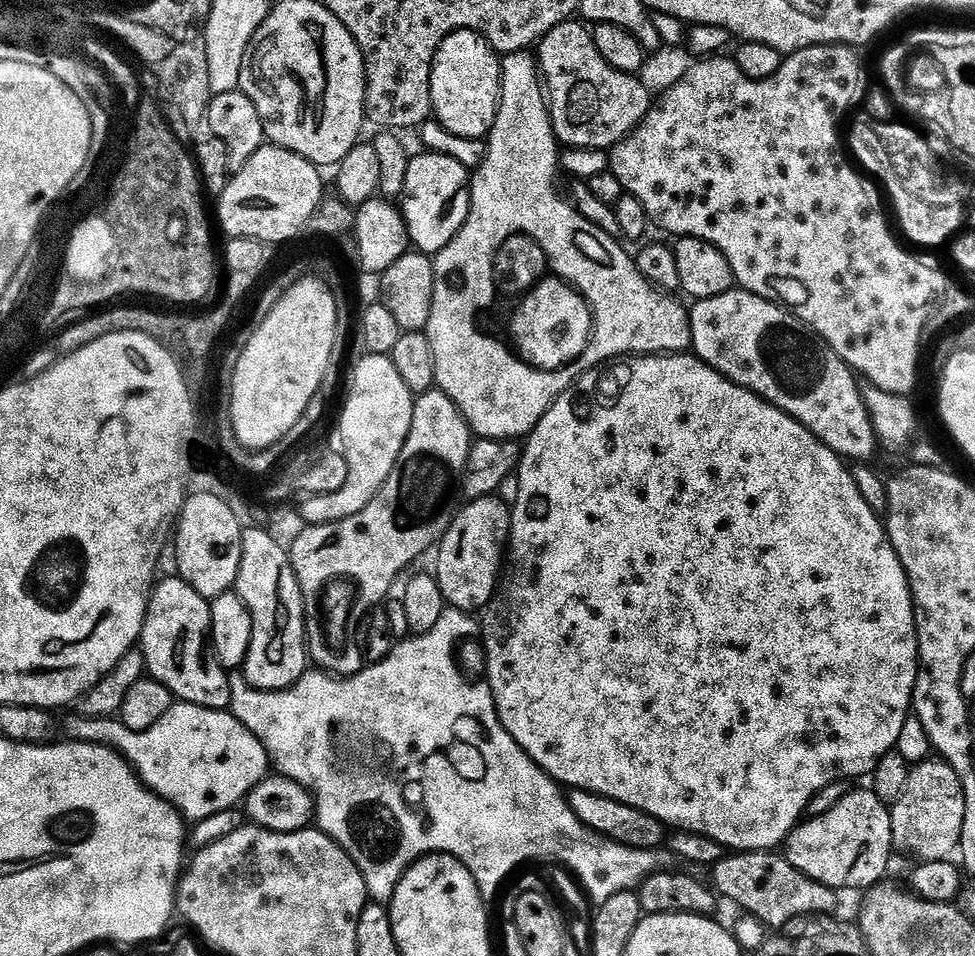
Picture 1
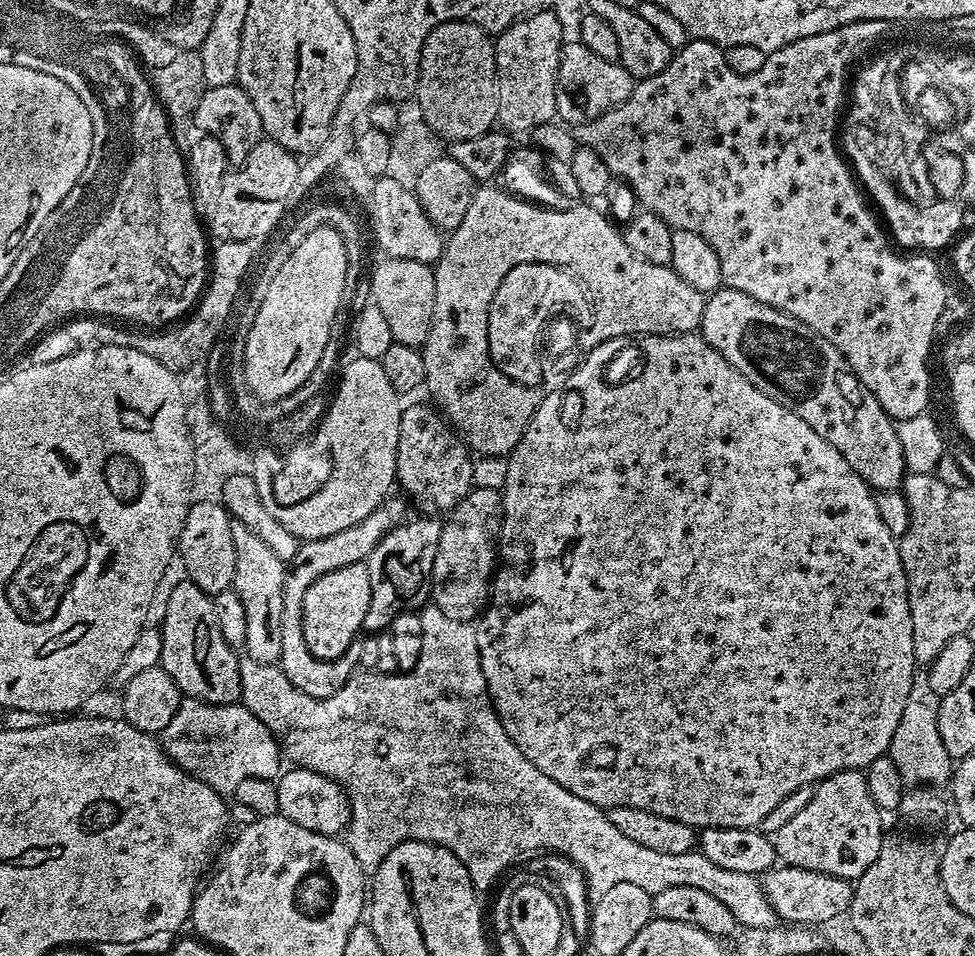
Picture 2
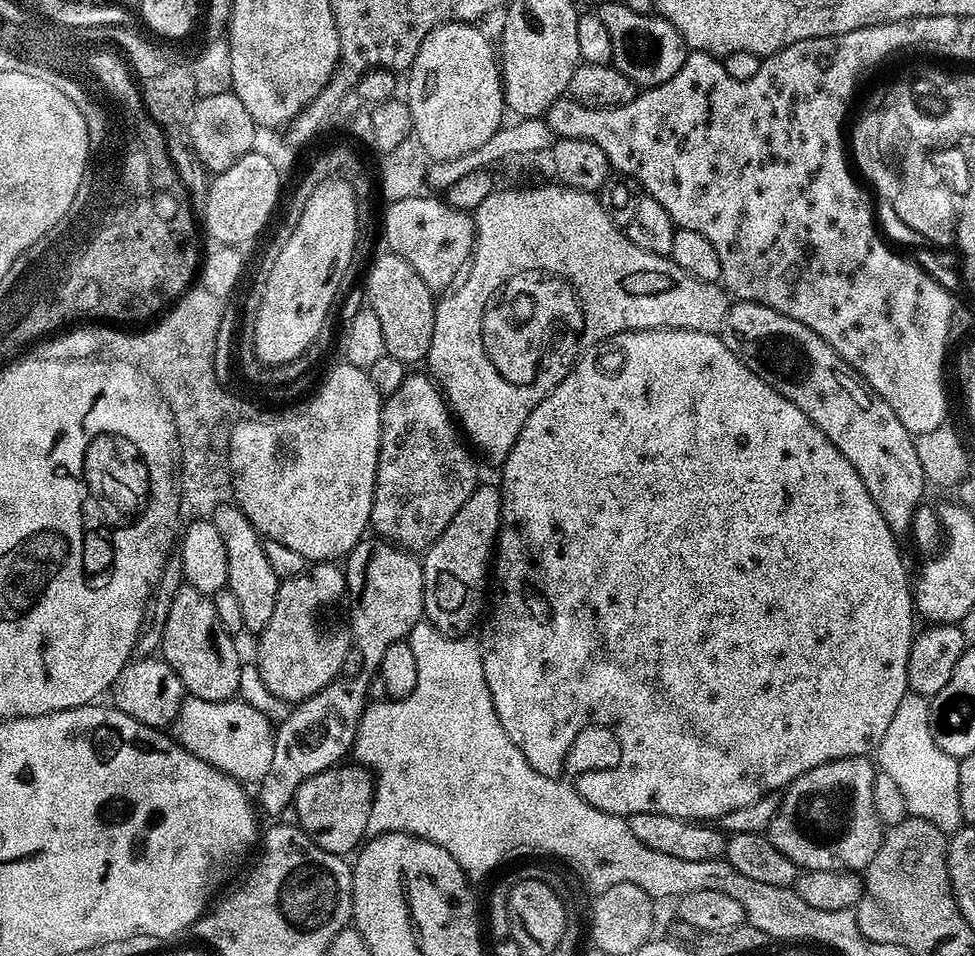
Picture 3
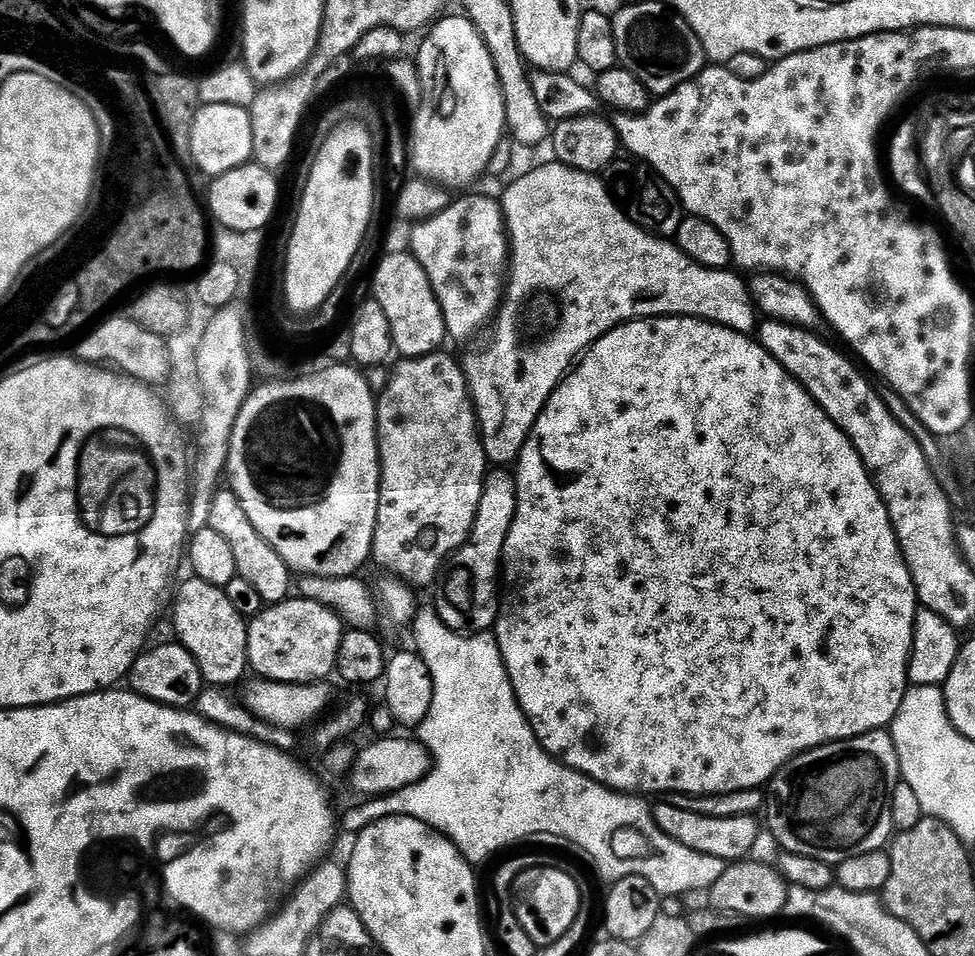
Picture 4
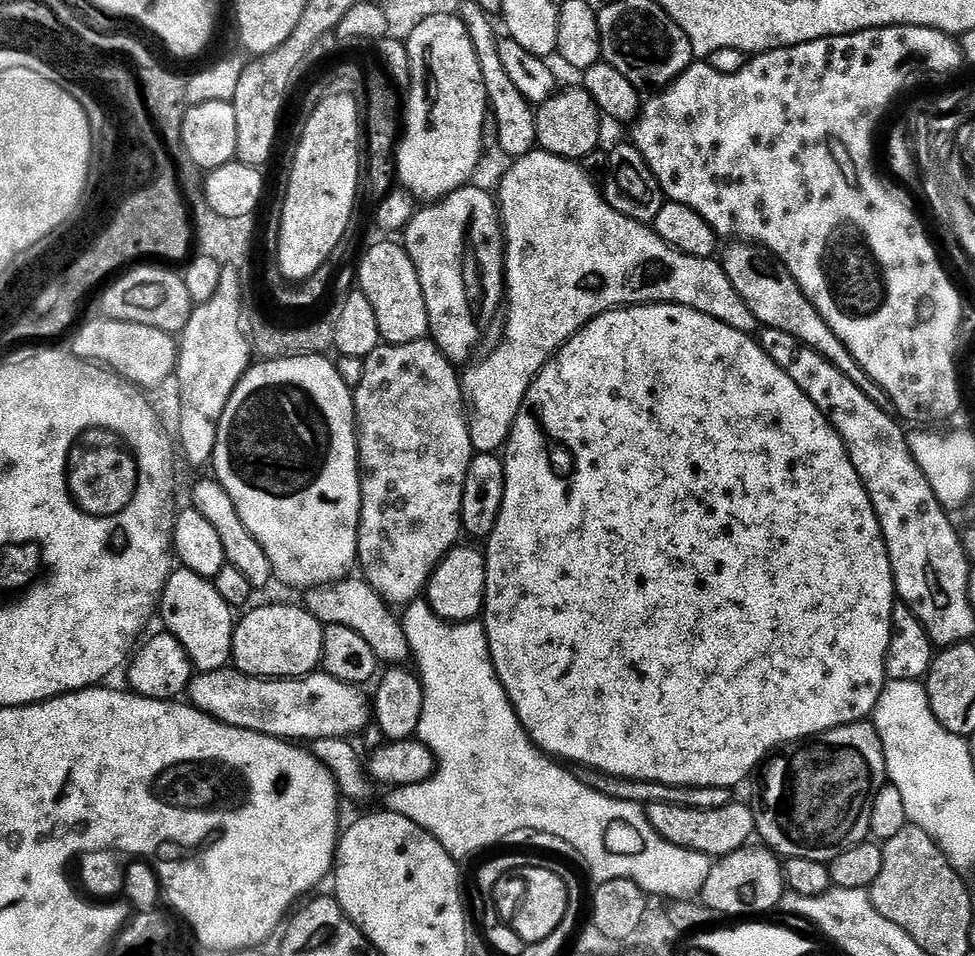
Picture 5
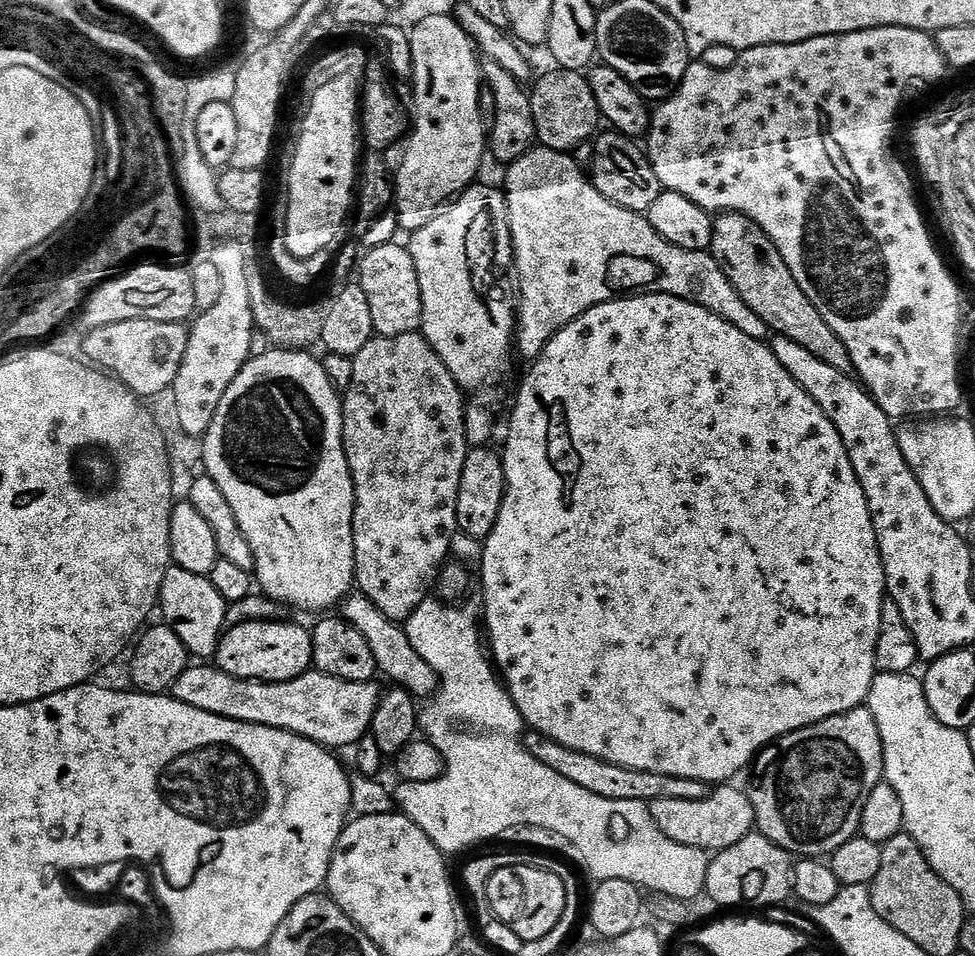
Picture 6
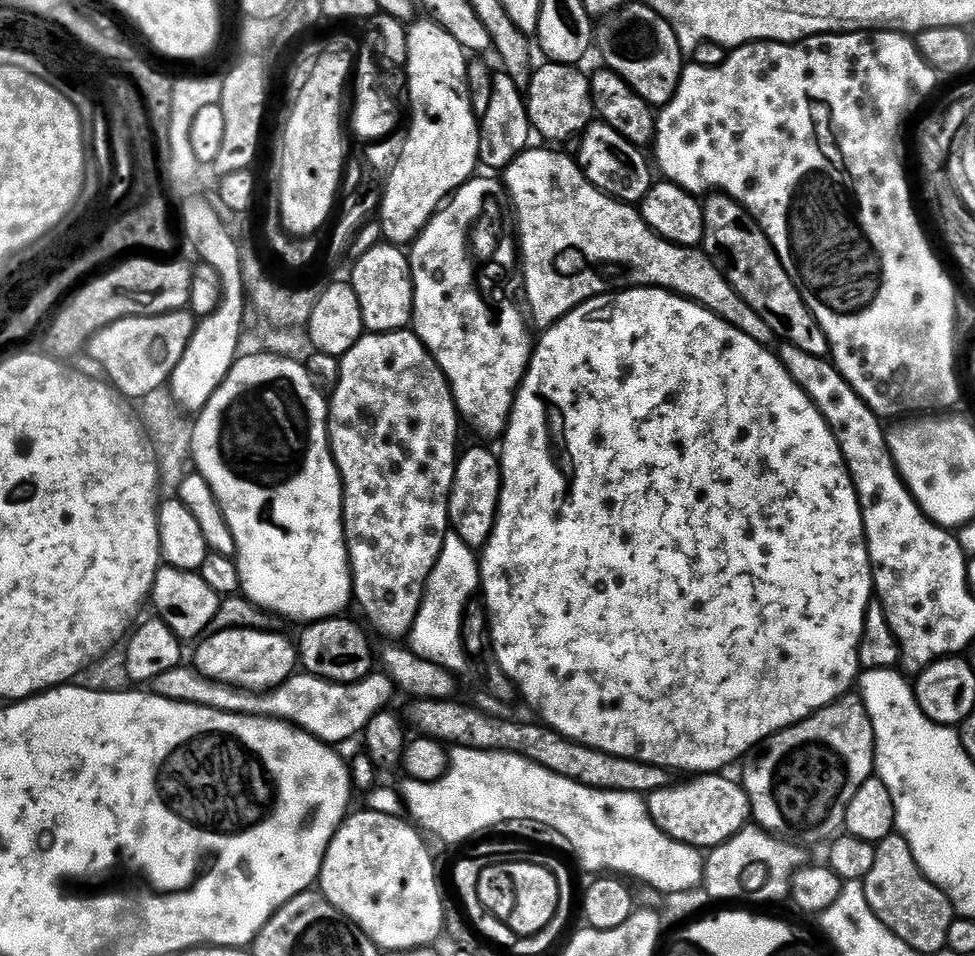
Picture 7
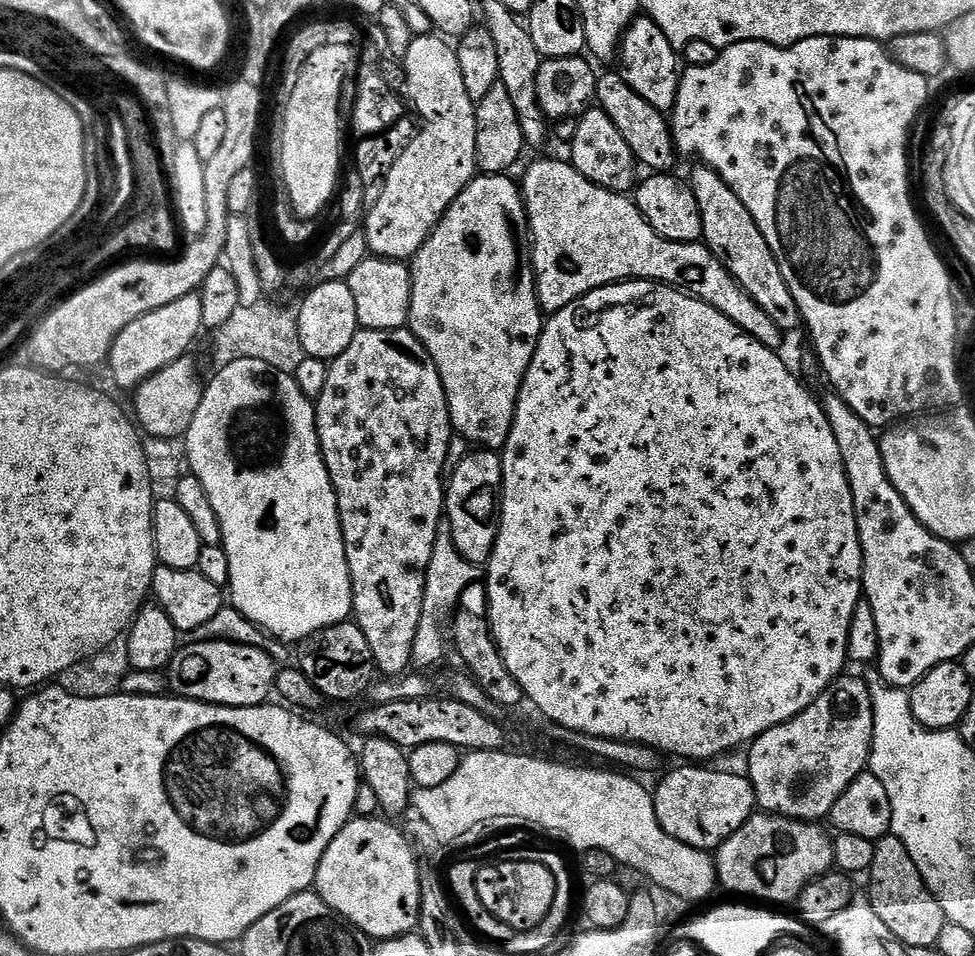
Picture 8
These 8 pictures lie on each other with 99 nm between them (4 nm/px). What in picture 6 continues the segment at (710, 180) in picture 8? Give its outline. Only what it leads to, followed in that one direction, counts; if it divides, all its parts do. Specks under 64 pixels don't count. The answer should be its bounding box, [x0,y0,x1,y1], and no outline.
[709,213,853,371]

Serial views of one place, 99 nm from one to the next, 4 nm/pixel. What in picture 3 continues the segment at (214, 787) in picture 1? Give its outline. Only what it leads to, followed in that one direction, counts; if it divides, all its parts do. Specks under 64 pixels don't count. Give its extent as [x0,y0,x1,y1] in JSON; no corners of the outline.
[174,697,276,784]

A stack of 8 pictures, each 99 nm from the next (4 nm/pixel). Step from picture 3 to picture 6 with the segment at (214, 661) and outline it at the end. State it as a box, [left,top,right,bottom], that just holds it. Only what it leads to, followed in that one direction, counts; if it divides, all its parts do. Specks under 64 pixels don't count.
[158,567,228,657]

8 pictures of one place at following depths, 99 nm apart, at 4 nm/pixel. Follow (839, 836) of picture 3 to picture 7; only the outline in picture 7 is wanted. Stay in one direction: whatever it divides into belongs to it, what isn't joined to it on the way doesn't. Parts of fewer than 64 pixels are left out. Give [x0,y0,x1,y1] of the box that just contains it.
[742,694,876,846]

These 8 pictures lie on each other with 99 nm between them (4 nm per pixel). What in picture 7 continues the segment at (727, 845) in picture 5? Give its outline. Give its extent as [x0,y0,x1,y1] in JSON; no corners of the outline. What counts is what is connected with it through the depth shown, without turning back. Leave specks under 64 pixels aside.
[648,774,752,850]

